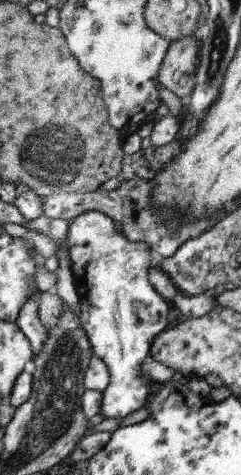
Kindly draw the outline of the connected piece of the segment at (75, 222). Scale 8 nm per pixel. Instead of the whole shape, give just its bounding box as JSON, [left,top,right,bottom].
[67,212,168,418]

